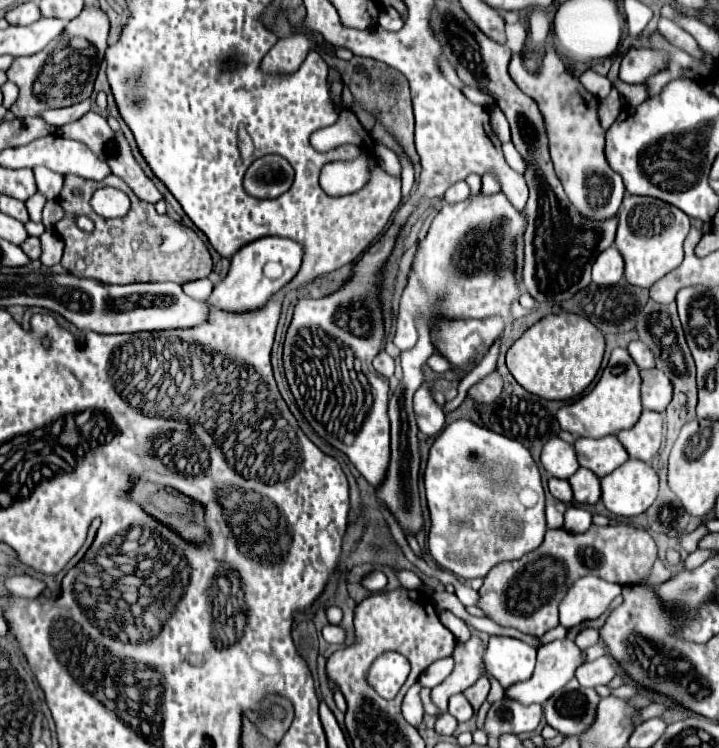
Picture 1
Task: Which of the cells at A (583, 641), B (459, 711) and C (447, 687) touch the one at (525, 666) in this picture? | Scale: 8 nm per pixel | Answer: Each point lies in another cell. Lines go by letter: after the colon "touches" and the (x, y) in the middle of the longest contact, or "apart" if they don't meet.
A: apart
B: apart
C: touches (482, 657)

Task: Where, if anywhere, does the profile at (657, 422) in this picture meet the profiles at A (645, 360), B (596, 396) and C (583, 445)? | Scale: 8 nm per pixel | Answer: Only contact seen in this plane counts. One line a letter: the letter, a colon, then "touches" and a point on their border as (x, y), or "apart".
A: apart
B: touches (632, 425)
C: touches (622, 446)

